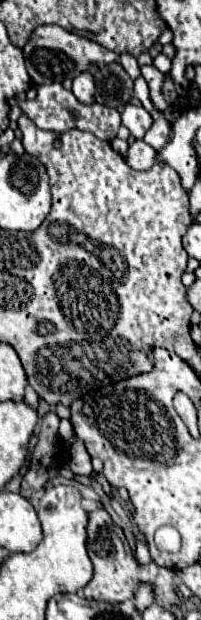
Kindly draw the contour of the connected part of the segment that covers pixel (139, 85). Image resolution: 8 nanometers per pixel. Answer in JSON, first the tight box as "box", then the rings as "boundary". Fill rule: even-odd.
{"box":[134,77,166,119],"boundary":[[[138,77],[136,81],[134,81],[134,95],[142,101],[142,105],[152,113],[152,117],[154,119],[166,119],[160,111],[156,111],[154,109],[154,105],[152,105],[152,101],[150,101],[150,91],[148,91],[148,83],[146,83],[146,79],[144,77]]]}

